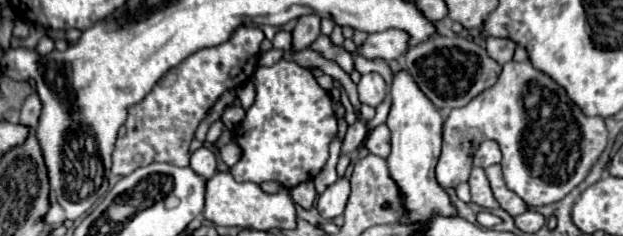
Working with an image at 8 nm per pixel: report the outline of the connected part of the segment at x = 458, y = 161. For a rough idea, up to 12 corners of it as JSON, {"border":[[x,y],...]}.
{"border":[[529,60],[443,122],[441,188],[495,140],[507,188],[561,200],[607,146]]}

